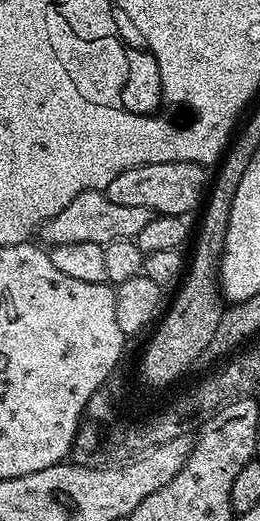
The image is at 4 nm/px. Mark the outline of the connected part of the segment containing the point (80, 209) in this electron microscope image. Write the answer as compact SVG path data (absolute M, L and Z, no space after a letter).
M83 192L74 198L74 202L70 202L70 206L66 206L66 210L54 214L54 218L40 225L38 236L48 246L70 242L98 242L106 245L115 240L135 240L153 215L153 212L146 210L146 206L118 206L118 202L110 202L104 192Z

